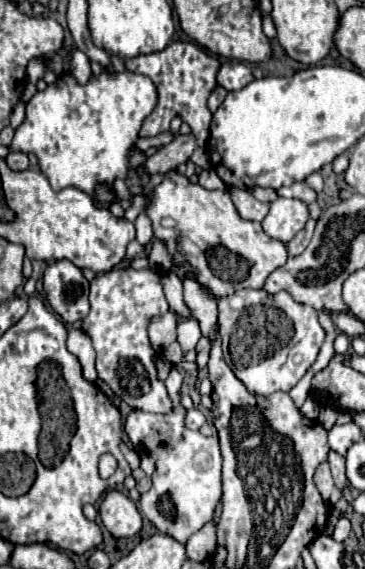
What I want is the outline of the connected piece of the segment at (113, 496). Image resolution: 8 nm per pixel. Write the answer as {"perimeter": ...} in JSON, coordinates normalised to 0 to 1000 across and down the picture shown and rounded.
{"perimeter":[[[321,861],[288,868],[271,893],[271,907],[282,924],[315,946],[359,946],[392,928],[392,914],[370,882]]]}

